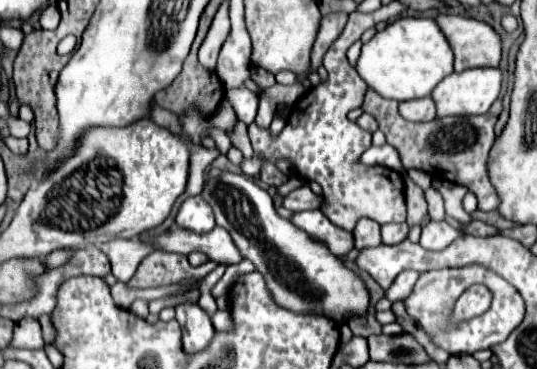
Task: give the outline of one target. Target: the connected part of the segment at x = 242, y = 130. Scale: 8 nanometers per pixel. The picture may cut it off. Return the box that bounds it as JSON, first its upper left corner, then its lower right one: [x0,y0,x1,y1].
[231,121,253,157]

